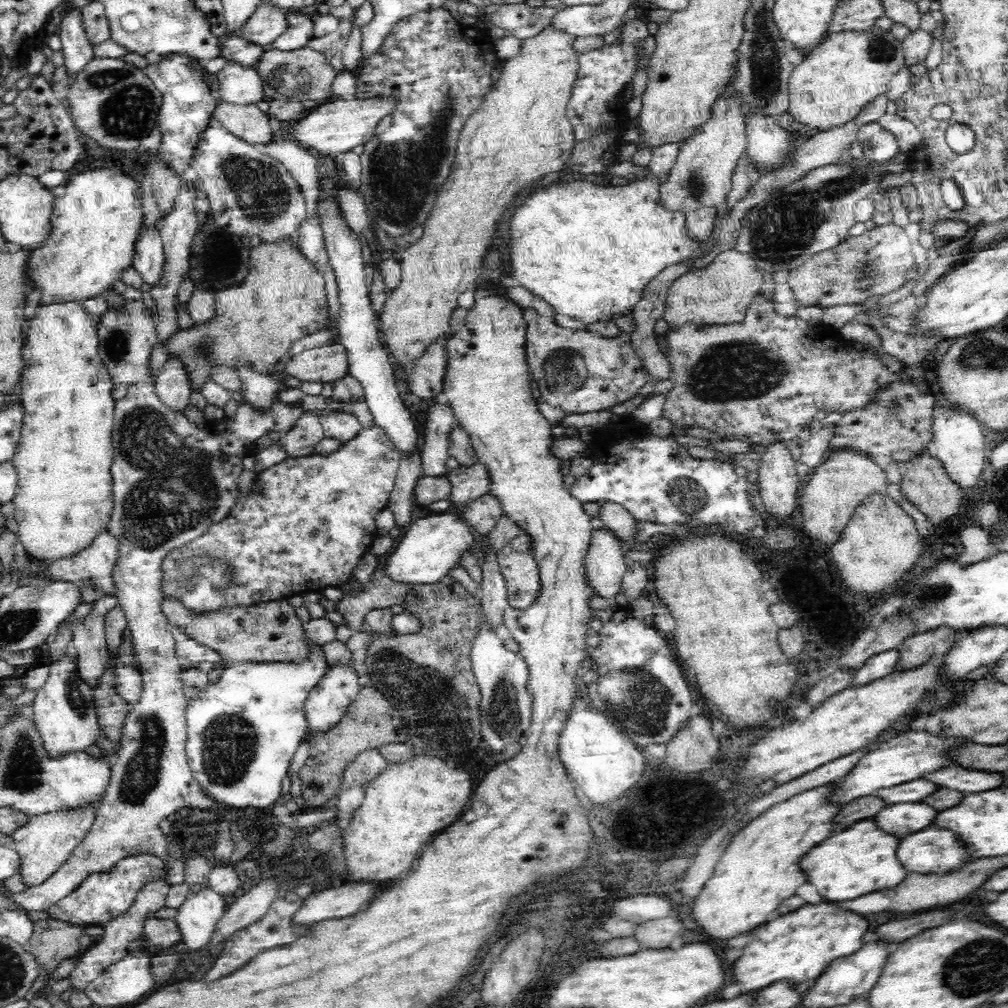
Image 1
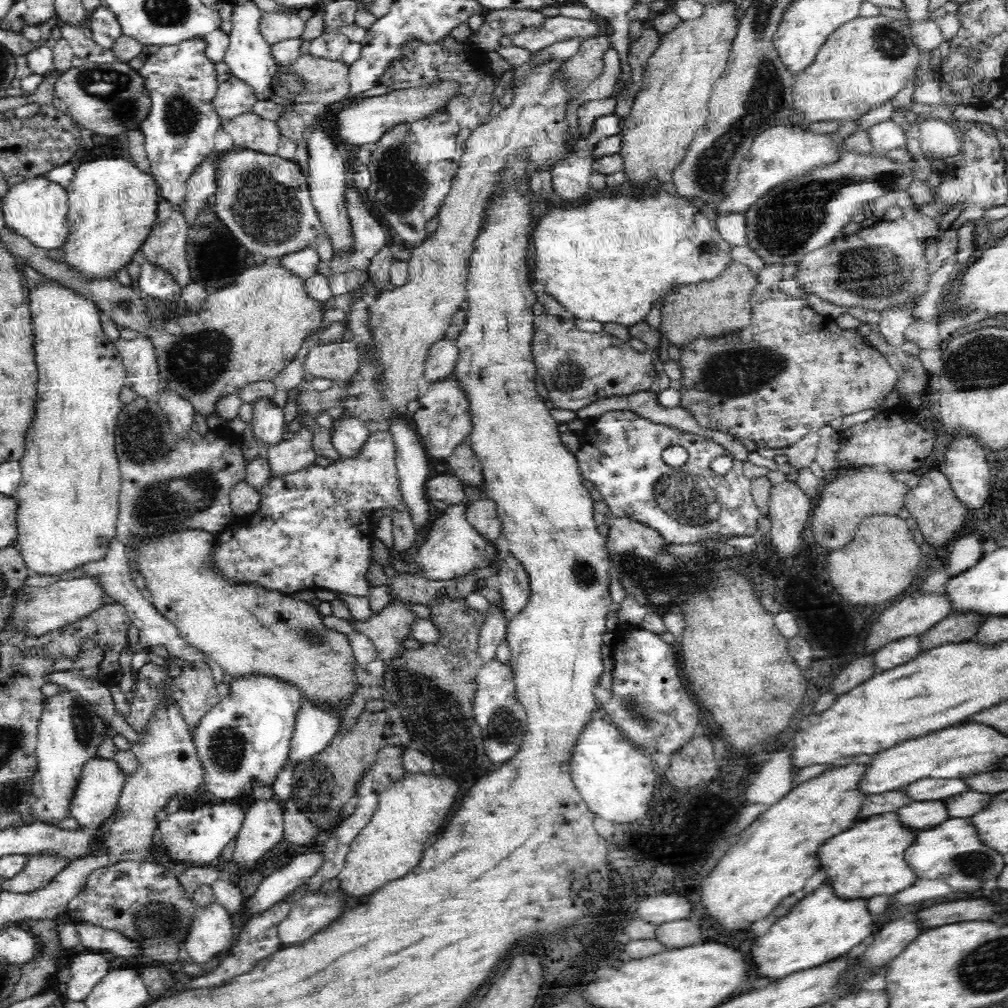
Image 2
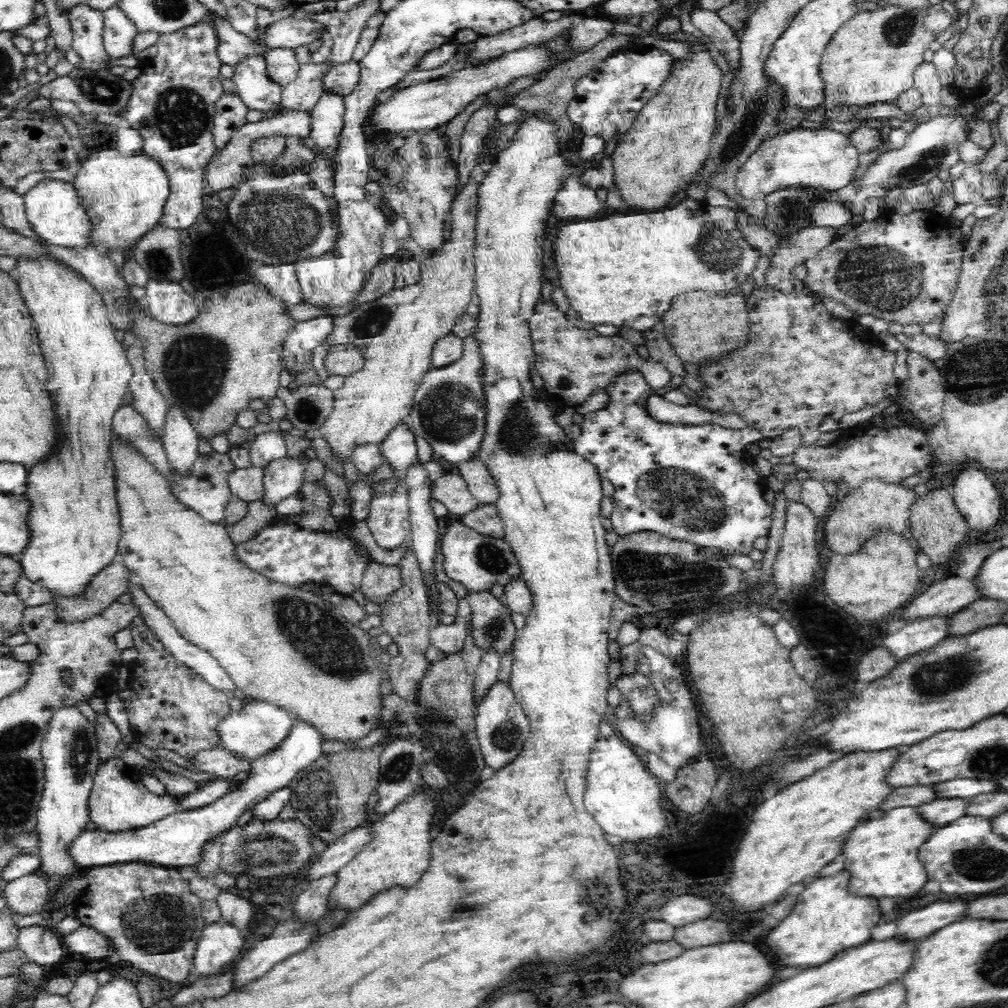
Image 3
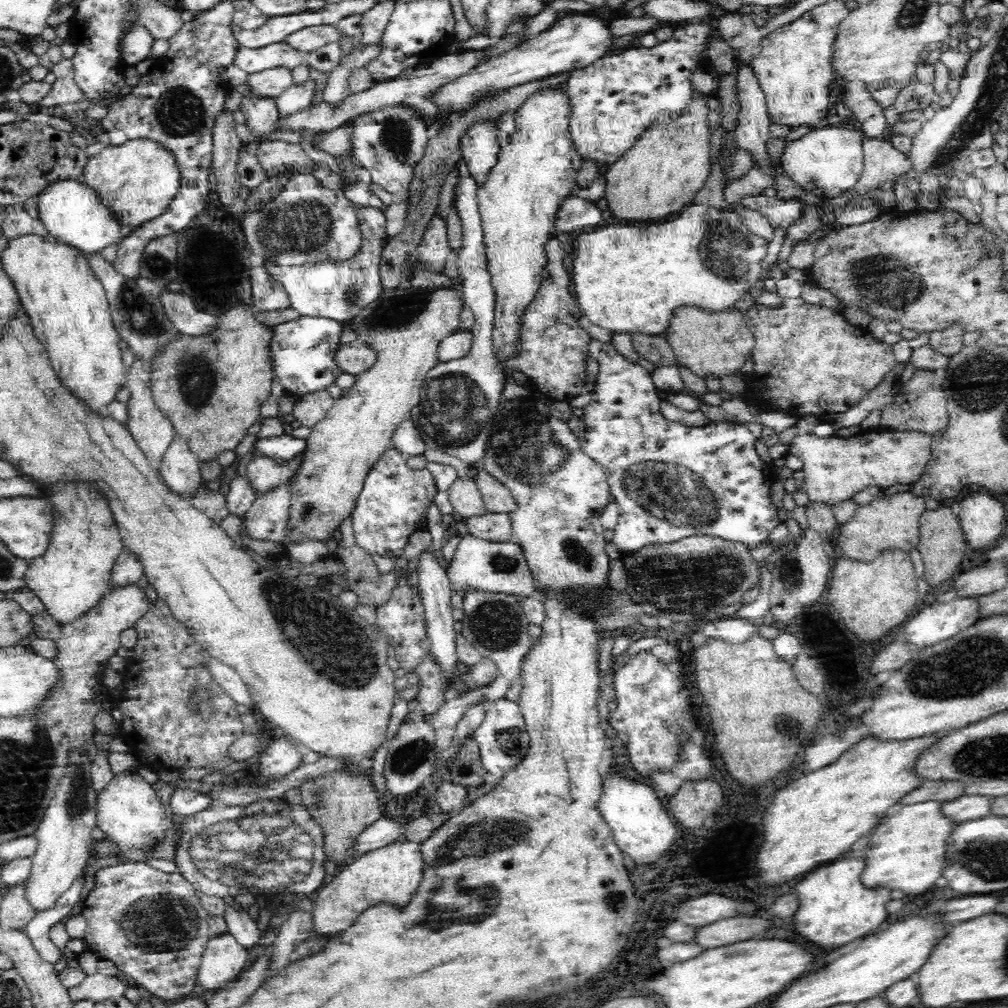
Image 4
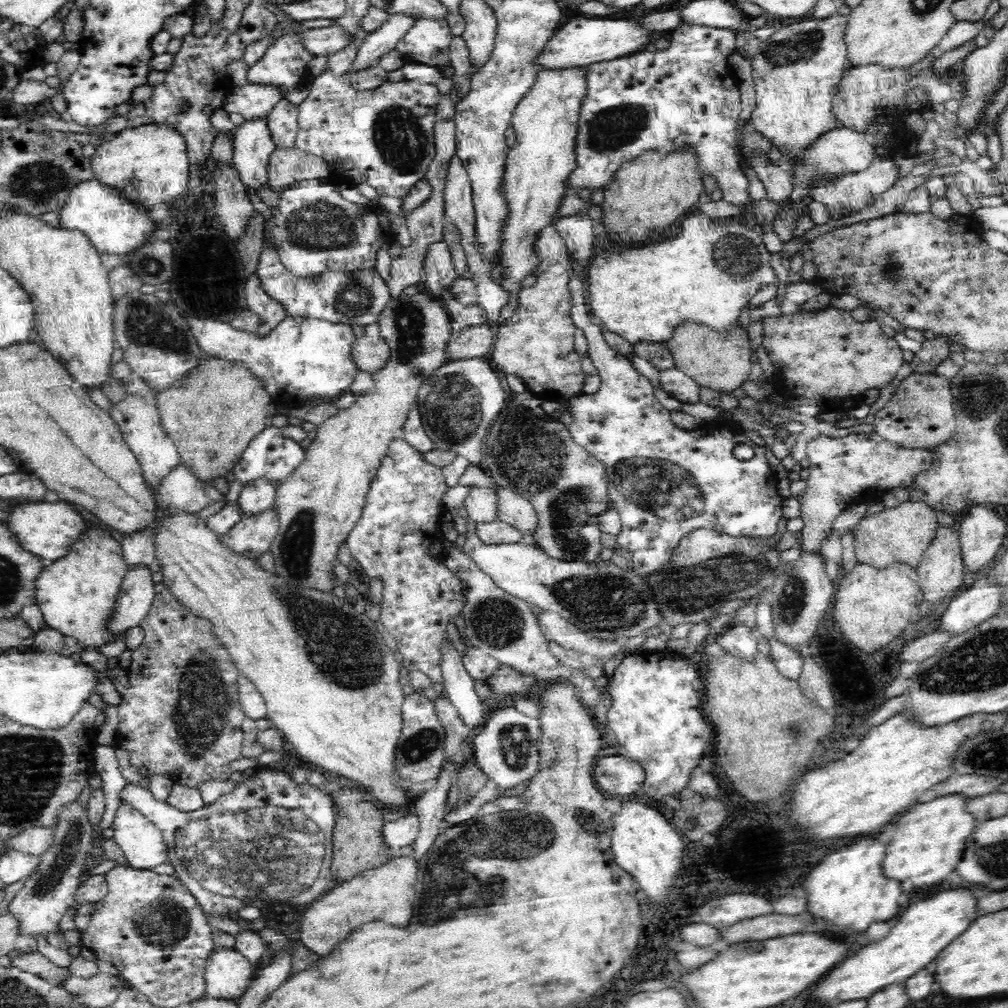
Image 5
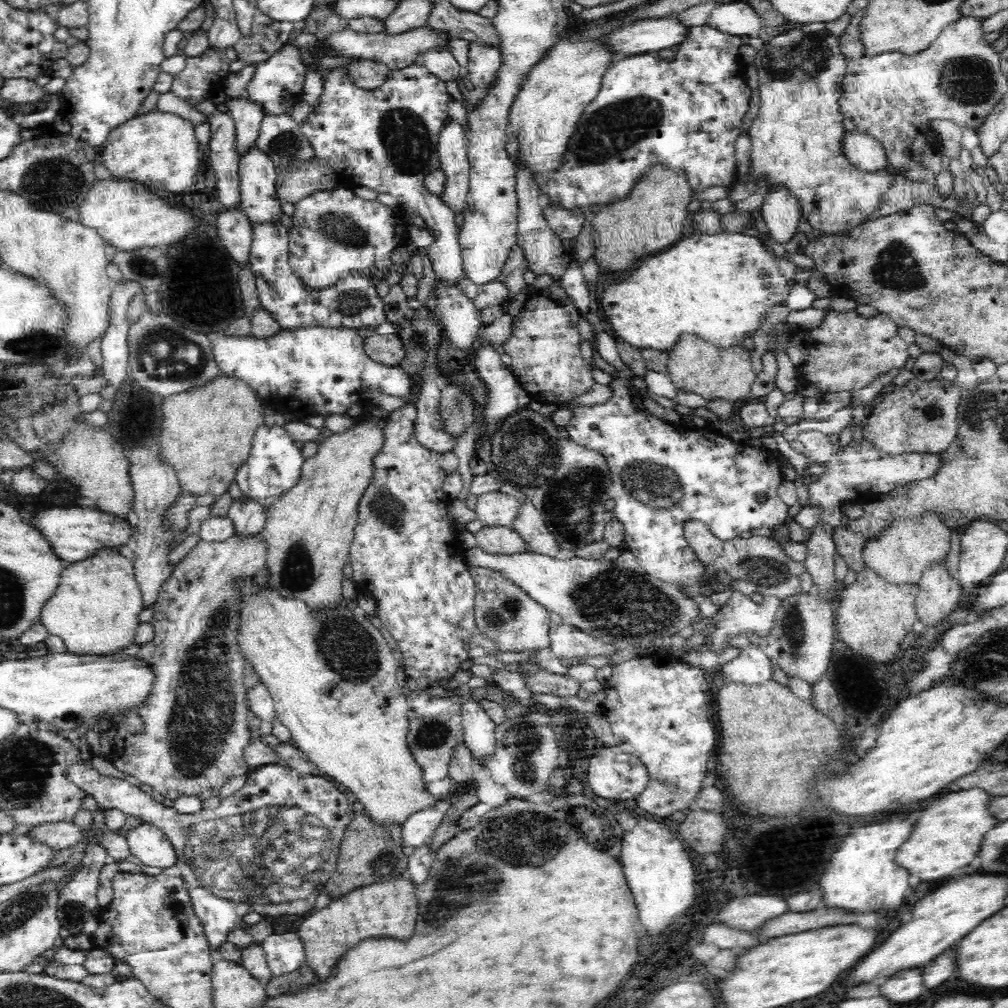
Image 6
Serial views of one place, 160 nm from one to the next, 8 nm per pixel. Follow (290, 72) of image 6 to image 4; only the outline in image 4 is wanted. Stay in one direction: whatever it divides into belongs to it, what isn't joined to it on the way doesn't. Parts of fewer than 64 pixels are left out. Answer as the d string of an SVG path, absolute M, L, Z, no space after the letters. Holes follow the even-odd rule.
M286 42L268 44L262 48L246 48L244 45L238 45L236 53L233 54L233 64L251 75L274 65L296 68L304 61L304 55L302 51L293 49Z

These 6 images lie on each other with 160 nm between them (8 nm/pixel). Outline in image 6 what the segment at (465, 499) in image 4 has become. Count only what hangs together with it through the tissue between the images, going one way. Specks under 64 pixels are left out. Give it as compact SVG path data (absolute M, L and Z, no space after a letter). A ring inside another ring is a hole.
M501 491L488 492L477 496L474 511L483 526L512 528L512 522L520 510L520 499Z

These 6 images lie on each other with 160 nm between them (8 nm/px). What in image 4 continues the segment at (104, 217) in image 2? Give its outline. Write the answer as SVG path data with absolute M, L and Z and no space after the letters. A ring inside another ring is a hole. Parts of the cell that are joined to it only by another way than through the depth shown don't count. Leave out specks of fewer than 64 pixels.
M134 139L120 146L109 145L92 156L84 166L82 183L96 192L101 206L108 207L117 223L131 232L167 212L180 191L181 175L177 161L164 146L150 139Z

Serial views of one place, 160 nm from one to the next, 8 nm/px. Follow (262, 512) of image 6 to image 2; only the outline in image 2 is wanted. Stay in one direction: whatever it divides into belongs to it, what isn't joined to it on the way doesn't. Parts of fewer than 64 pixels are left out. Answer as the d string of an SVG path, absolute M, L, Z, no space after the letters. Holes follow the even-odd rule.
M260 398L253 405L253 419L251 426L254 438L259 447L267 446L268 449L284 441L284 413L272 399Z

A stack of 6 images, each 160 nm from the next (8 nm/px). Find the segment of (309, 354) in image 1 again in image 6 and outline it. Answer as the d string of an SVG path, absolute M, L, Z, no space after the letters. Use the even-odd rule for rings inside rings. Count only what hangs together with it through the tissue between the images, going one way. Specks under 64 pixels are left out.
M396 333L374 334L370 338L364 338L364 352L373 362L384 366L397 366L404 357L404 346L401 346L400 339L396 338Z

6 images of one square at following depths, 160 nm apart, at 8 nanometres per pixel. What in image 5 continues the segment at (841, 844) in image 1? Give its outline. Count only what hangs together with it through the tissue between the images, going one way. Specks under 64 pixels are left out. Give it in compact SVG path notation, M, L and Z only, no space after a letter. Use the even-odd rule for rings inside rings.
M962 794L940 796L932 802L916 804L910 812L906 812L898 820L898 830L888 844L884 874L900 882L910 878L916 888L942 882L948 872L952 872L960 862L960 852L964 852L964 840L968 838L968 832L972 832L972 824L976 824L972 816L964 812L964 800L968 798Z

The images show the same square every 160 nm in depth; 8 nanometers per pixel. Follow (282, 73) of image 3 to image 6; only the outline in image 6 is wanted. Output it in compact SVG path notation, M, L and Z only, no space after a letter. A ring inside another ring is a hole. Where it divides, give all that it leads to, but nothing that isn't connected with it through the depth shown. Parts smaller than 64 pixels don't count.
M226 97L224 104L234 119L236 151L242 157L254 147L262 119L266 114L263 113L262 105L258 101L251 100L250 97Z

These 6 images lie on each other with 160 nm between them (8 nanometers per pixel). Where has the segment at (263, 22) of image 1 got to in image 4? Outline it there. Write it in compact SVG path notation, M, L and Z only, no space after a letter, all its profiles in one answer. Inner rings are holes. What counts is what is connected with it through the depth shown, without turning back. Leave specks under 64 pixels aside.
M320 24L312 27L297 29L296 32L285 36L284 41L293 49L302 51L304 54L312 52L324 44L337 42L339 32L335 25Z

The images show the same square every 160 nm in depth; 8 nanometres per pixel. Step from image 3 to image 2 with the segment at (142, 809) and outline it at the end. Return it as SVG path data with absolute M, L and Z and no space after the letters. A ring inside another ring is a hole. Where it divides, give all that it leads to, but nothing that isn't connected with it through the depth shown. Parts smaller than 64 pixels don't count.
M96 756L92 760L86 760L80 772L80 778L78 778L69 798L68 816L76 818L80 829L92 832L92 834L96 833L105 818L115 811L117 797L120 796L121 786L124 783L124 772L118 767L114 759Z

